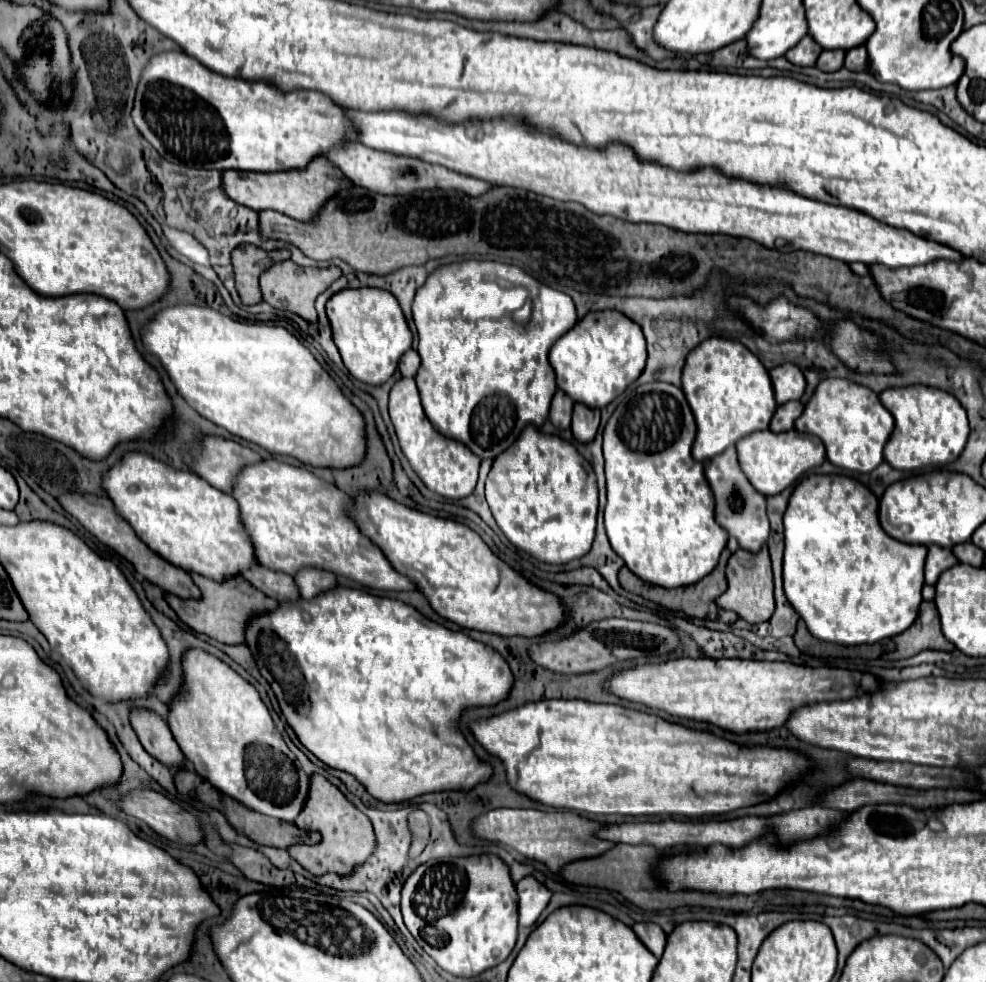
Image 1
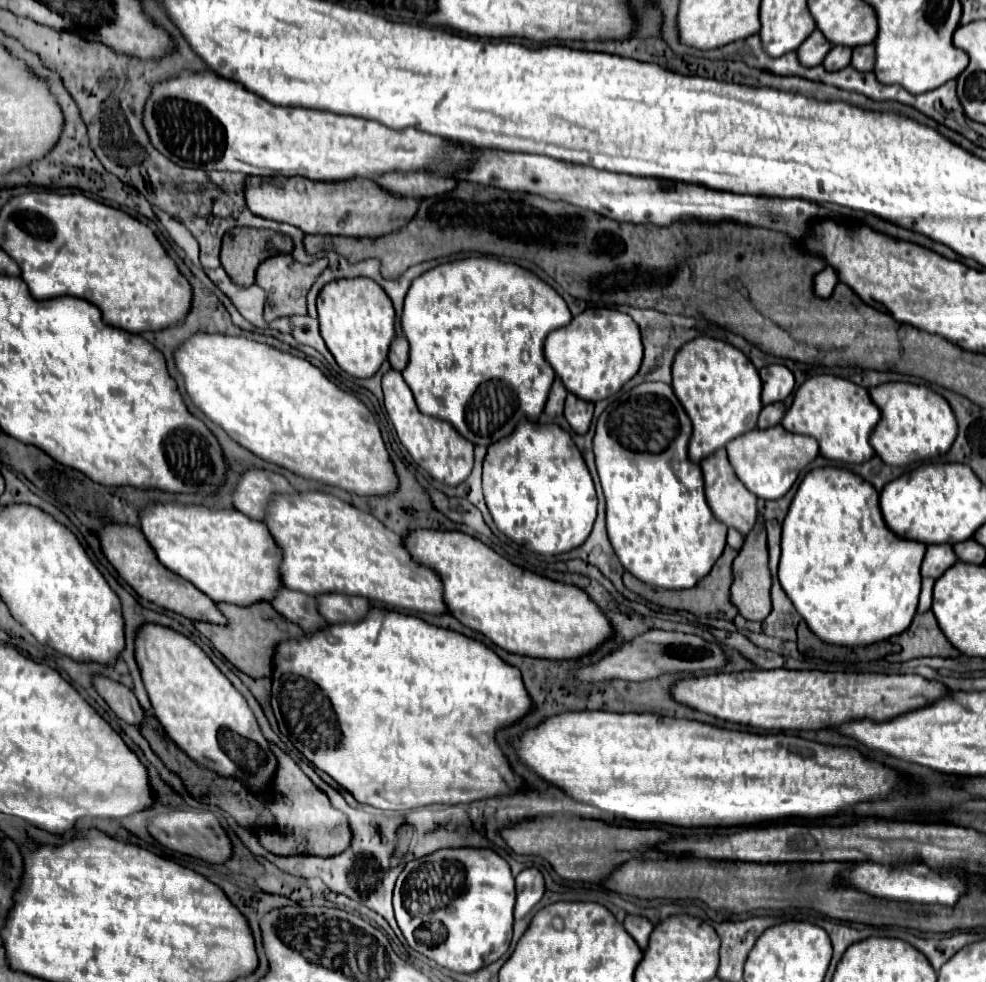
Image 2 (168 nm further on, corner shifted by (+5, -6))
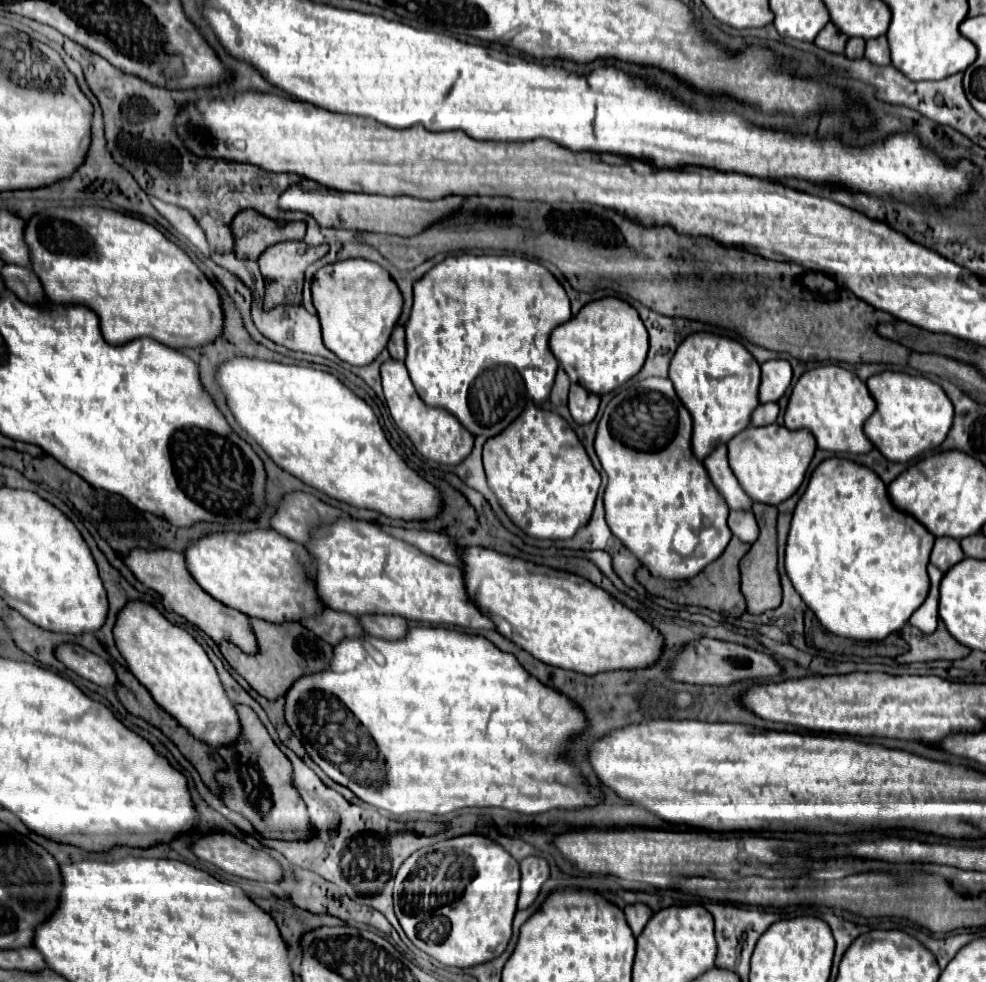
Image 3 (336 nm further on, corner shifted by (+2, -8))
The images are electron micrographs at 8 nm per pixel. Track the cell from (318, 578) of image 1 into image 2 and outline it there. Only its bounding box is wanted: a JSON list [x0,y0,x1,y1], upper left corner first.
[317,592,369,624]

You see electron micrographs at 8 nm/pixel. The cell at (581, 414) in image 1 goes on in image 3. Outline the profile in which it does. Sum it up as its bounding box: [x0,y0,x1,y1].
[568,384,600,424]

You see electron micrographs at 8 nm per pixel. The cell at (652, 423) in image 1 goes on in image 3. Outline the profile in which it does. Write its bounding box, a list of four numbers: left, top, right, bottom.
[594,378,732,580]

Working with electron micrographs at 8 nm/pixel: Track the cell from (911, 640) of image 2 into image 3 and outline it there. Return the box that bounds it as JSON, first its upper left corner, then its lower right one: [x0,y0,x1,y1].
[896,620,970,664]

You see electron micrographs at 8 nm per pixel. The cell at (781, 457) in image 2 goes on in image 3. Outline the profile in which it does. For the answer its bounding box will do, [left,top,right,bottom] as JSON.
[728,424,816,504]

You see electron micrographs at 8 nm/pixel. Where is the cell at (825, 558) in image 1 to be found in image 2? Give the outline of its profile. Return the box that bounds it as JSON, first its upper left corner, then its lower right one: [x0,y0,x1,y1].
[779,468,925,646]

